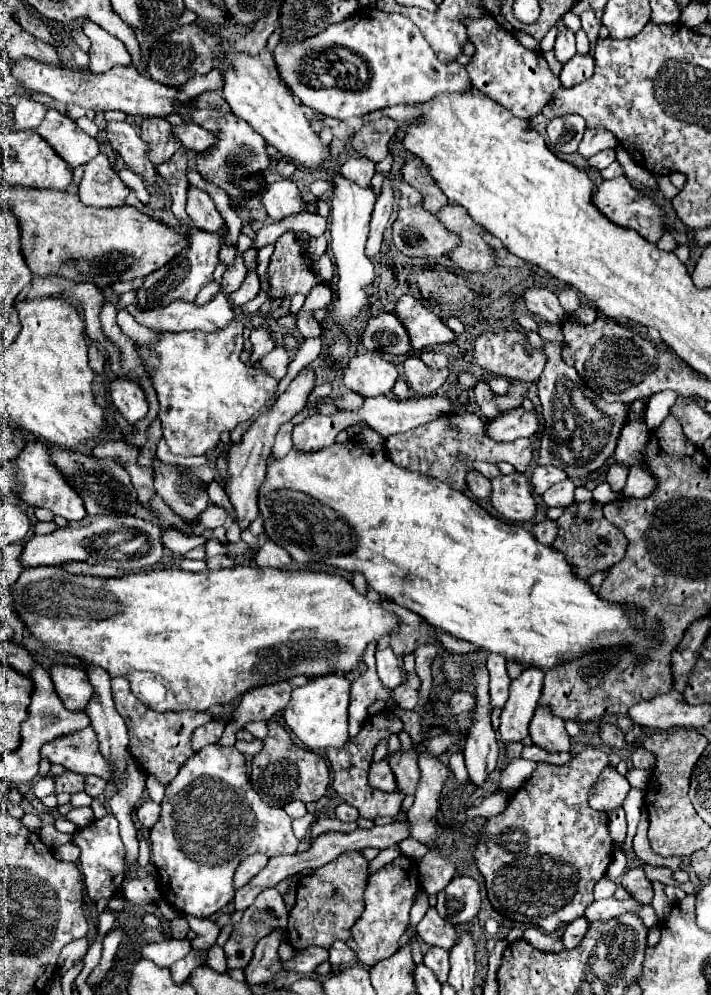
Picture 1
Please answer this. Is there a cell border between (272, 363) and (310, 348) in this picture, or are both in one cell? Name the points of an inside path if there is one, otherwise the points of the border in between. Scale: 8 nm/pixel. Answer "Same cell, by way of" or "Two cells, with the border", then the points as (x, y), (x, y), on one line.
Two cells, with the border (279, 381), (286, 376), (288, 372), (288, 366), (292, 360), (292, 356)

